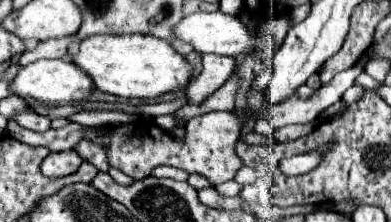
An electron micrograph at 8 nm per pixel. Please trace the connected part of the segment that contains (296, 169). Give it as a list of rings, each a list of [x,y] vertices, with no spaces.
[[[305,153],[305,155],[295,155],[295,157],[287,157],[281,161],[281,171],[285,175],[291,175],[291,177],[297,177],[297,175],[303,175],[311,169],[315,169],[315,165],[319,163],[319,153]]]

